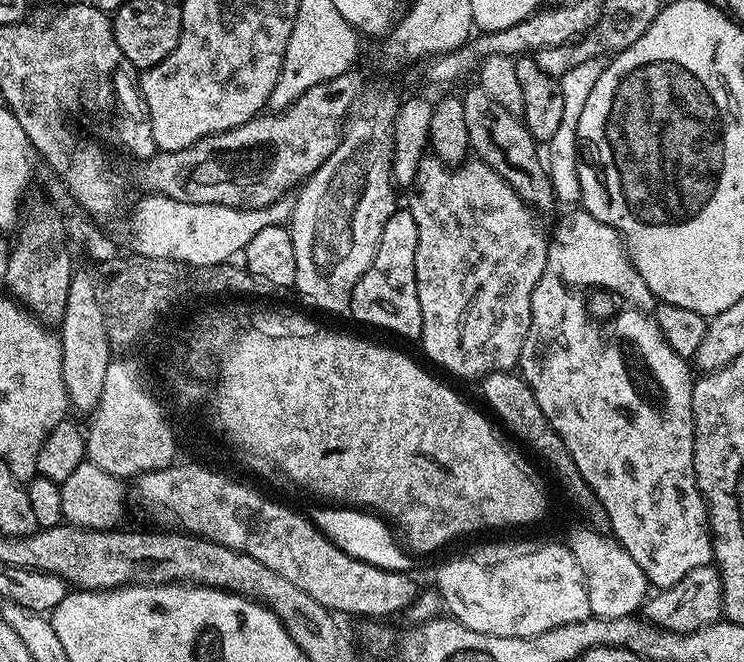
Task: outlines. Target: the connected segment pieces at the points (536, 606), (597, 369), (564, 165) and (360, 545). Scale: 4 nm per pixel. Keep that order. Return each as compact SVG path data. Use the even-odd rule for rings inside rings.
M500 540L497 544L484 544L469 556L456 556L448 560L436 572L435 591L439 592L443 607L470 630L478 630L491 636L517 636L532 639L533 636L554 630L558 626L586 620L590 615L588 587L578 566L578 558L567 543L555 544L552 540Z
M568 210L565 212L568 213L561 218L560 225L553 232L551 229L550 232L546 270L542 270L542 278L536 284L536 289L532 295L532 321L520 351L518 372L519 375L523 376L525 382L532 387L532 393L542 410L542 414L546 414L552 429L562 438L562 442L574 462L574 466L578 466L580 477L592 487L592 493L595 494L600 505L606 510L608 515L607 527L610 529L611 535L620 541L621 546L630 554L630 558L634 558L634 562L638 562L638 566L642 566L642 570L648 576L649 585L655 586L657 589L669 588L674 586L674 582L686 578L686 574L690 574L690 570L698 570L698 566L712 564L714 560L708 502L705 500L703 493L700 492L700 487L696 484L696 475L694 474L696 423L692 417L693 369L685 357L674 354L674 350L670 350L670 346L666 346L666 338L662 338L662 330L658 330L658 322L655 315L650 314L654 306L638 306L636 302L624 298L624 294L620 290L610 286L608 280L584 280L584 282L576 280L576 284L574 284L570 280L560 278L560 298L556 298L556 308L564 308L564 312L562 312L564 316L550 316L550 324L538 324L538 318L548 318L548 306L552 304L552 298L554 298L554 280L564 274L562 256L566 256L566 246L570 250L576 250L576 246L582 246L584 256L590 256L586 252L588 244L592 244L592 246L594 244L598 246L600 242L602 244L604 242L612 244L614 242L612 240L613 235L614 238L622 238L620 233L614 231L610 226L606 226L606 222L598 222L598 218L594 218L588 212L583 210ZM560 332L578 332L578 336L574 336L572 342L564 342L564 338L560 338Z
M597 58L590 62L584 62L582 66L576 66L565 76L559 77L562 90L562 122L558 126L554 138L546 141L546 167L548 177L552 183L552 192L557 201L564 206L576 206L581 203L582 182L578 182L578 162L580 154L576 142L578 134L578 118L582 118L582 109L586 106L586 100L590 98L590 92L594 90L594 82L604 73L605 61ZM548 148L548 152L547 152Z
M328 504L312 506L306 510L306 515L312 524L315 525L330 540L334 541L344 553L351 557L358 558L368 565L378 566L379 569L390 570L391 572L408 572L412 568L413 557L405 550L399 542L395 531L375 513L357 509L352 506L337 506Z

